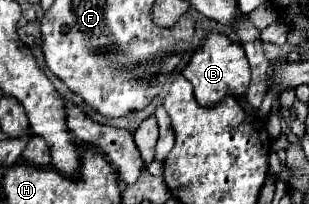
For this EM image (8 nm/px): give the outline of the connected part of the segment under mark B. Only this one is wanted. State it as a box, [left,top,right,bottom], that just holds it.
[183,34,251,108]

